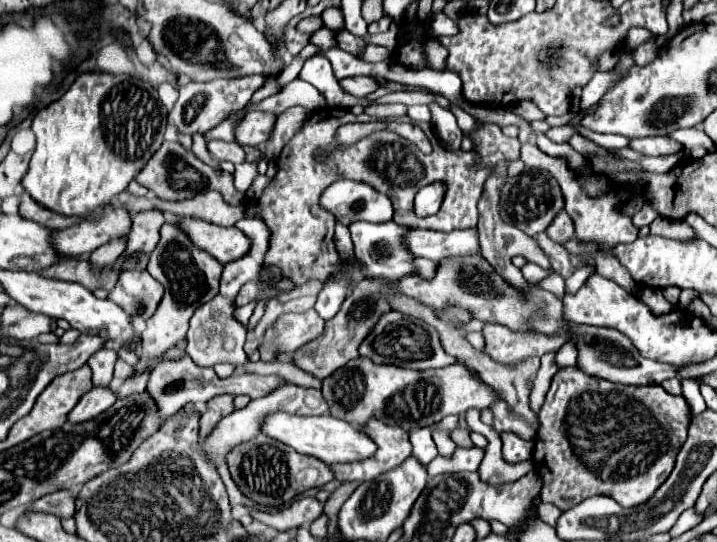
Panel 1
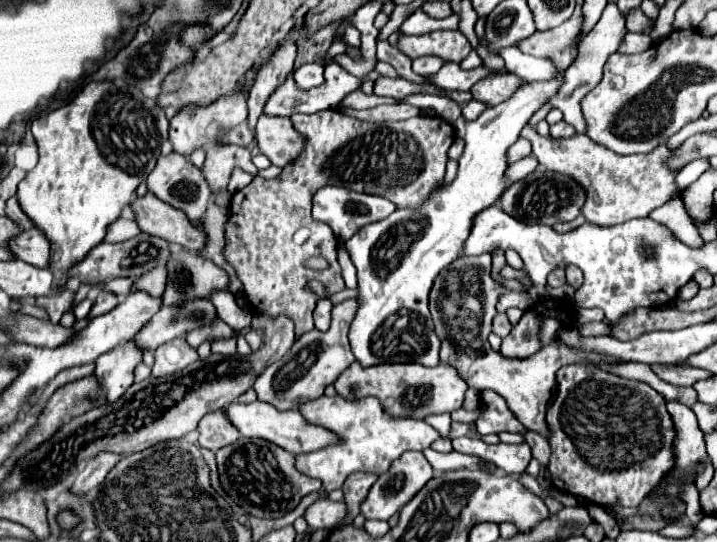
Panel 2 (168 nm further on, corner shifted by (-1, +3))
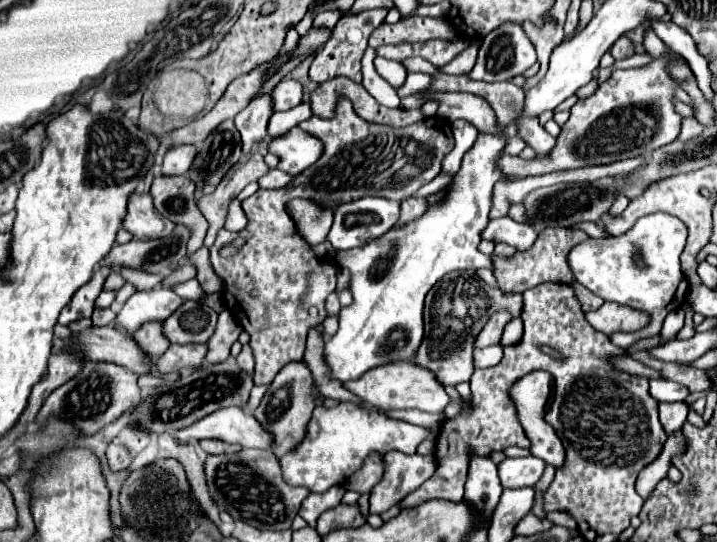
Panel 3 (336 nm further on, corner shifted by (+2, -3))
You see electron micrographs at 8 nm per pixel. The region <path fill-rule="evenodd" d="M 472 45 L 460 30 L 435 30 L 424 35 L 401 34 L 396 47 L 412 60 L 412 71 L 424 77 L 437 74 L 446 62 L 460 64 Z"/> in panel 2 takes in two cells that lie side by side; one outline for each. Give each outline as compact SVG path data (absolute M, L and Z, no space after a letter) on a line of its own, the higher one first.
M435 30L424 35L401 34L396 47L411 60L421 56L436 56L460 64L465 59L472 45L460 30Z
M421 56L412 60L412 71L424 77L437 74L441 66L446 64L446 60L436 56Z

